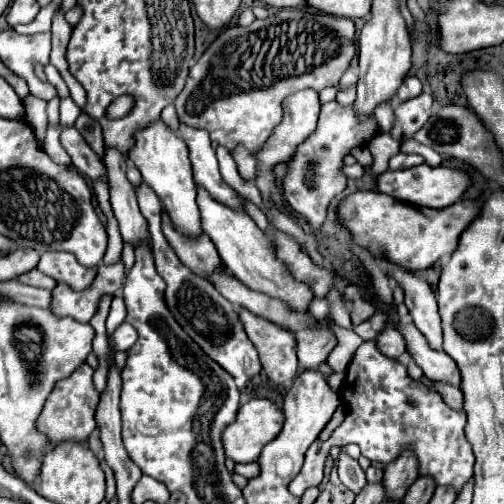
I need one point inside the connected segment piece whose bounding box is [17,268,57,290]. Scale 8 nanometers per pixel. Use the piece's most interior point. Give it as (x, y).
(34, 278)

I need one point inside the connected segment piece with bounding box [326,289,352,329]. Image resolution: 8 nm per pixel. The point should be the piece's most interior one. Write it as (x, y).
(338, 313)

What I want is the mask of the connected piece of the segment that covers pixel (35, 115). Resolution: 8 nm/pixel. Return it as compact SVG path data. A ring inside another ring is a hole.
M27 96L23 100L25 104L25 118L29 120L29 124L33 126L35 130L35 138L39 144L43 144L43 136L45 136L45 124L47 124L47 114L45 114L45 106L47 102L41 100L41 98L35 98L35 96Z

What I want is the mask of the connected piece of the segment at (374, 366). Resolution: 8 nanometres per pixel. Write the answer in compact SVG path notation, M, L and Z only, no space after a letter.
M373 342L357 348L345 380L339 388L341 402L347 410L345 420L335 428L329 440L315 440L305 456L305 464L291 480L291 494L301 496L307 488L319 486L323 480L323 464L333 446L347 446L351 442L361 446L361 454L379 464L389 464L403 448L411 444L419 458L419 474L435 478L437 486L453 486L457 492L473 476L473 450L465 438L467 414L465 410L449 408L443 398L425 382L411 380L407 368L397 360L383 356Z

